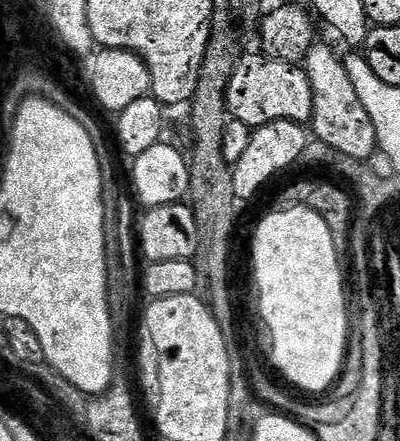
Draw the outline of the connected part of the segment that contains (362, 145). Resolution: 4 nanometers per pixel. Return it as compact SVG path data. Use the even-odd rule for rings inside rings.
M317 44L308 53L306 69L310 88L314 92L310 130L315 141L330 144L330 148L338 148L338 152L359 162L371 159L371 154L375 155L378 150L374 120L370 120L370 112L362 108L362 100L358 92L354 92L354 84L350 84L343 57L339 53L336 55L330 47Z

